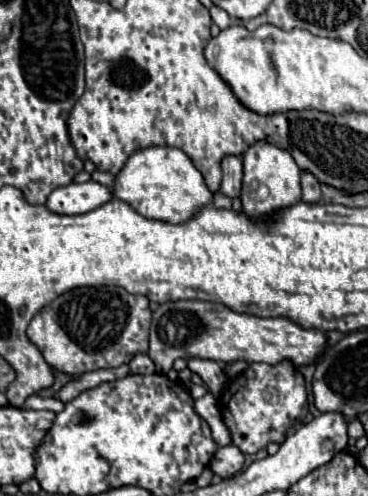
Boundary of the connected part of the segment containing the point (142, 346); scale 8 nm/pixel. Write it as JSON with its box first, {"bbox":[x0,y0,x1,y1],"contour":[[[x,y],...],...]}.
{"bbox":[26,286,152,376],"contour":[[[120,286],[74,288],[46,304],[30,322],[26,336],[42,352],[48,366],[68,376],[116,368],[136,354],[148,354],[148,328],[152,312],[146,296],[136,296]]]}

